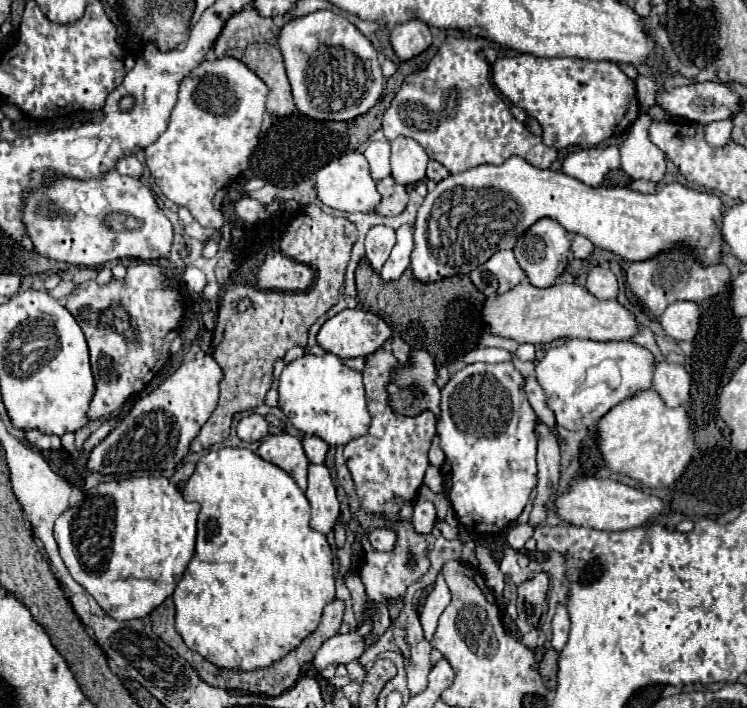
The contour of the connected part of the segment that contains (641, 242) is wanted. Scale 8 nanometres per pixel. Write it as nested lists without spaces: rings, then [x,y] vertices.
[[[519,156],[499,166],[483,164],[461,174],[451,174],[431,190],[417,212],[413,276],[435,282],[455,274],[469,274],[497,250],[513,248],[517,238],[541,218],[557,220],[569,234],[581,234],[629,262],[647,260],[681,244],[695,250],[705,264],[721,260],[723,240],[717,218],[723,204],[717,196],[667,184],[657,194],[639,194],[629,188],[587,186],[563,172],[541,170]]]

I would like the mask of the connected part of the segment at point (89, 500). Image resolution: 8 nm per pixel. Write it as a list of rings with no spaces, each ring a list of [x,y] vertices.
[[[135,476],[101,482],[91,488],[79,506],[67,508],[55,520],[53,534],[61,558],[75,582],[79,582],[111,618],[123,622],[149,616],[149,612],[173,594],[195,550],[197,514],[199,504],[187,502],[167,478]]]

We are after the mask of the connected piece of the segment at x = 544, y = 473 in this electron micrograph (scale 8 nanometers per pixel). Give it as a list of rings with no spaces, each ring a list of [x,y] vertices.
[[[537,418],[535,434],[537,434],[539,484],[537,484],[537,498],[535,498],[531,516],[529,516],[529,524],[531,526],[543,522],[543,518],[545,518],[543,504],[555,492],[557,482],[559,482],[559,468],[561,468],[561,464],[559,464],[559,444],[557,444],[557,438],[551,432],[551,428],[547,424],[543,424],[543,420],[539,420],[539,418]]]

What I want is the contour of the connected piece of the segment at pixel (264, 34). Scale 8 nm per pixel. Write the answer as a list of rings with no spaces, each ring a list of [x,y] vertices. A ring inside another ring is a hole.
[[[247,6],[245,10],[233,14],[221,36],[217,38],[213,50],[215,56],[233,56],[237,60],[241,60],[249,70],[253,70],[269,88],[269,98],[267,98],[267,112],[275,114],[275,116],[287,116],[295,110],[295,102],[291,96],[291,86],[285,74],[285,64],[283,64],[283,54],[279,50],[279,26],[273,22],[273,18],[267,16],[259,16],[255,12],[253,6]]]

